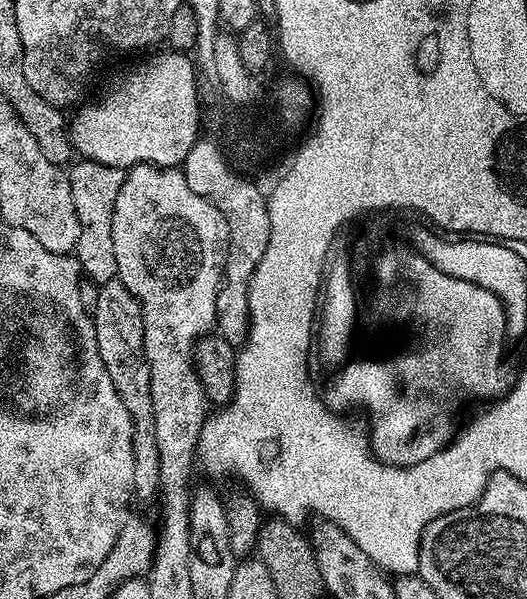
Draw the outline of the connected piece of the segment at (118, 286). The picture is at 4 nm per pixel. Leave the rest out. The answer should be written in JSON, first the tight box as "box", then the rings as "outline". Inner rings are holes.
{"box":[91,279,159,501],"outline":[[[118,279],[99,286],[95,305],[91,309],[92,325],[96,328],[98,355],[106,363],[106,371],[130,415],[132,442],[134,443],[133,494],[144,501],[157,496],[159,490],[158,435],[154,431],[154,403],[150,399],[150,367],[144,354],[144,324],[142,307],[134,295]]]}

